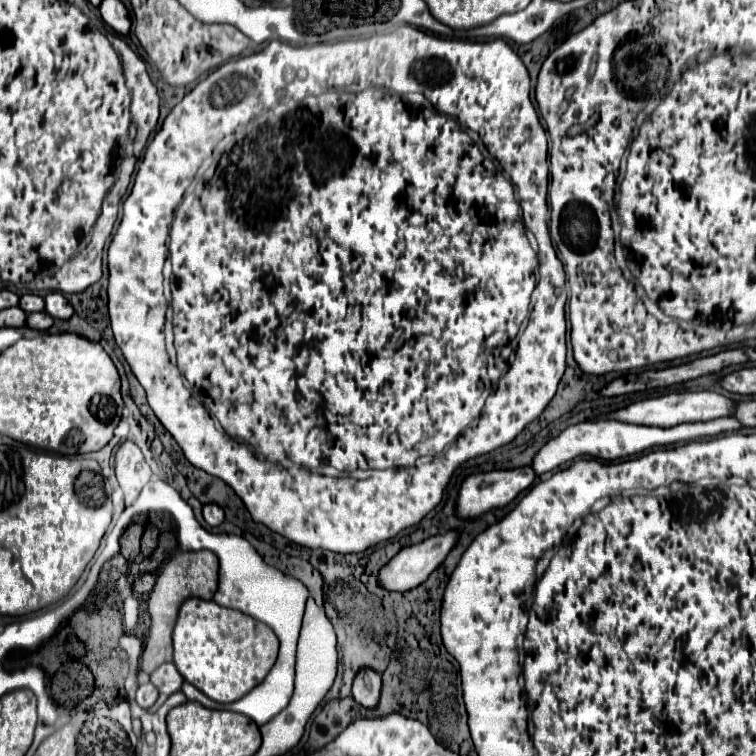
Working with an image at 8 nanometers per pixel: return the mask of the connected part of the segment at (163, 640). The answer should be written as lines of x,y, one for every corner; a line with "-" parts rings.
208,550
180,552
164,564
162,572
156,578
156,586
148,598
148,612
152,618
152,626
150,626
150,634
146,638
144,654
140,660
140,670
150,674
160,664
172,662
172,630
174,630
176,616
178,616
182,602
192,596
208,600
214,596
216,588
218,588
218,558
216,558
216,554
212,554

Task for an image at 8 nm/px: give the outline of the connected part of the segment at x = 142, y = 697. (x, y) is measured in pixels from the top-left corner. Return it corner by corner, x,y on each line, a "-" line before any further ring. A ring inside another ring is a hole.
150,682
148,684
142,684
136,692
136,702
142,706
142,708
152,708
158,700
158,690
156,686
152,686

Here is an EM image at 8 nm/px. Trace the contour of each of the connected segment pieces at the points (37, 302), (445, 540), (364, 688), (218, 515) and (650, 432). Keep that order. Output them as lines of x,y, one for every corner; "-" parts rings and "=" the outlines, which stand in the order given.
24,294
24,296
20,296
18,306
22,310
26,310
28,314
30,312
42,312
44,310
44,300
42,300
42,296
36,296
36,294
=
450,530
446,534
432,536
422,544
400,550
382,570
380,584
386,590
406,592
422,584
432,570
436,570
448,556
448,552
458,542
458,532
=
362,670
352,686
352,696
358,704
362,704
368,710
374,710
380,700
380,688
382,688
382,678
374,670
=
206,504
202,514
204,514
204,520
206,520
210,526
218,526
218,524
224,520
224,510
222,510
218,504
=
718,418
712,422
696,422
696,424
678,424
672,428
654,428
654,426
638,426
638,424
626,424
618,420
596,420
596,422
582,422
576,426
566,428
558,438
550,440
546,446
540,448
540,452
534,456
532,468
536,474
544,474
554,470
554,466
562,466
578,456
594,456
602,460
616,460
616,458
626,458
638,452
644,452
654,446
670,446
678,442
692,442
698,438
708,438
708,436
718,436
722,432
732,432
740,430
742,424
736,418

